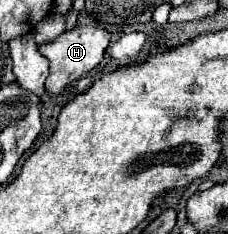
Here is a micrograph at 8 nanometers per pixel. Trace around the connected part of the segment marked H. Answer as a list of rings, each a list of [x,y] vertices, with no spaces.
[[[75,26],[73,30],[59,36],[55,42],[39,46],[43,56],[51,64],[51,72],[49,72],[49,78],[45,82],[47,90],[57,96],[65,86],[69,86],[71,82],[75,82],[77,78],[81,78],[89,70],[93,70],[103,60],[103,52],[107,50],[109,40],[111,40],[111,34],[101,26]]]

